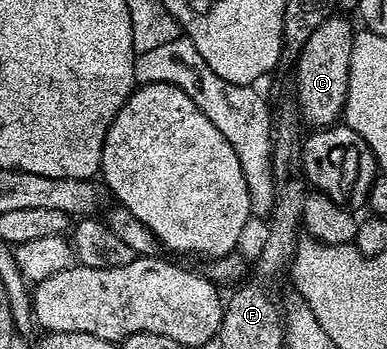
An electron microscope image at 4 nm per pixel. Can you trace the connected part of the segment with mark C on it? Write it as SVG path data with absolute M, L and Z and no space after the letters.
M331 16L323 20L312 36L302 46L296 65L298 72L298 112L310 128L325 128L335 125L343 117L350 79L350 53L356 27L346 18Z

